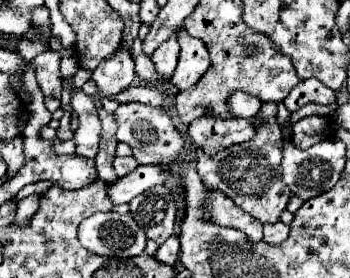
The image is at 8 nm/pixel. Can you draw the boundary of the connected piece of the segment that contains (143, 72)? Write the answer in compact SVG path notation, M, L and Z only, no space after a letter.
M139 38L133 40L131 52L133 52L133 62L135 62L135 66L137 66L137 76L139 76L143 82L147 82L147 84L153 84L153 82L157 82L157 80L163 82L163 76L155 72L155 66L153 66L151 58L149 58L147 54L143 54L143 50L141 50L141 40L139 40Z

